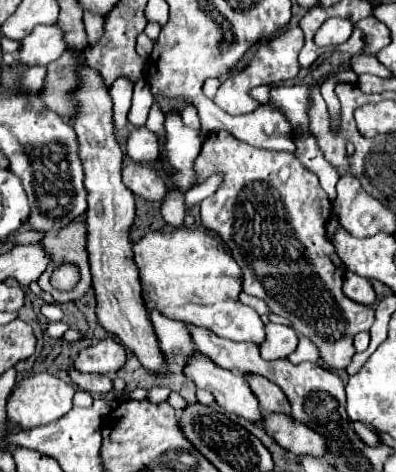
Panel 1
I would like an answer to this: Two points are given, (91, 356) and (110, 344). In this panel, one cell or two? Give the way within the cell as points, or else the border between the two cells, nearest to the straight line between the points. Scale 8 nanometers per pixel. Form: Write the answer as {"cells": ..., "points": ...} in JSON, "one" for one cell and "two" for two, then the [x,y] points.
{"cells":"one","points":[[100,347]]}

